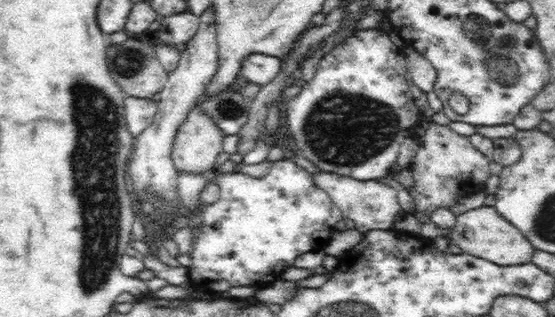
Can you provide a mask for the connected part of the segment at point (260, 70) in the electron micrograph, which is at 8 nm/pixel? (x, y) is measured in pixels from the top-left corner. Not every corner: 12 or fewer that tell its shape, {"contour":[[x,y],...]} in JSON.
{"contour":[[248,55],[240,76],[260,86],[270,83],[282,70],[279,57]]}

